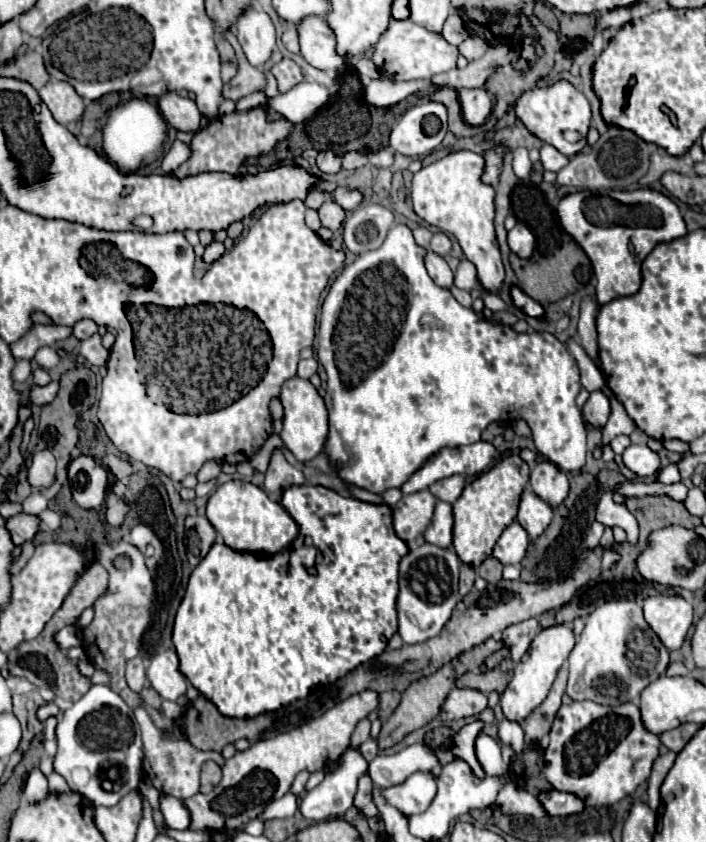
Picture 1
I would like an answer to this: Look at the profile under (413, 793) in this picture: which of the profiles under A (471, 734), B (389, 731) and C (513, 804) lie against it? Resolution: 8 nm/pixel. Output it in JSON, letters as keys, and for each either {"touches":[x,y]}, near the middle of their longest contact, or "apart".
{"A":"apart","B":"apart","C":"apart"}

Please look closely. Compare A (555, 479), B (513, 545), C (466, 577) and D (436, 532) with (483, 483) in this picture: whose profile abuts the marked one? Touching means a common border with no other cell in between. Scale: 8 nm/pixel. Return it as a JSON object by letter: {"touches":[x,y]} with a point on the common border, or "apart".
{"A":{"touches":[528,476]},"B":{"touches":[500,535]},"C":{"touches":[468,564]},"D":{"touches":[452,526]}}

